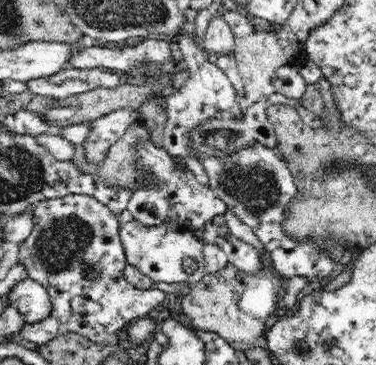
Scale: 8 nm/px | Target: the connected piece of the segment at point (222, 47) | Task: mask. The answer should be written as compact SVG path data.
M217 16L212 18L208 26L201 38L201 43L198 44L203 54L210 54L211 52L223 56L235 54L235 50L237 50L237 44L234 43L236 36L230 26Z

